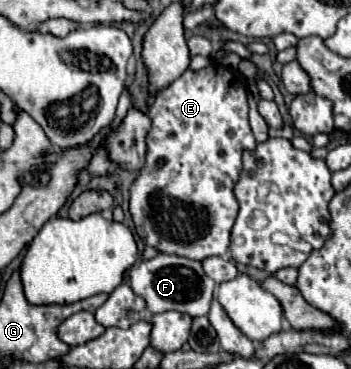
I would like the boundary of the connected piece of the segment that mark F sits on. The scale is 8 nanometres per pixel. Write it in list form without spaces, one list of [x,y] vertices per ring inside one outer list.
[[[156,255],[150,261],[136,263],[130,271],[130,287],[134,293],[146,299],[150,313],[180,311],[190,317],[208,315],[214,297],[216,283],[204,273],[200,261],[192,261],[178,255]]]

